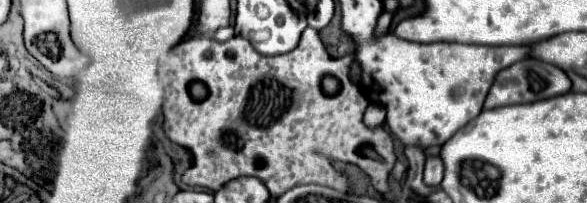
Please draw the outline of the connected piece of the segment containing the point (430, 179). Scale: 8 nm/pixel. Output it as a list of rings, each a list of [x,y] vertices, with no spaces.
[[[428,157],[424,165],[424,183],[426,185],[440,185],[444,175],[444,163],[440,157]]]

